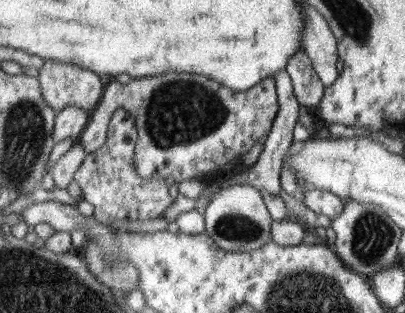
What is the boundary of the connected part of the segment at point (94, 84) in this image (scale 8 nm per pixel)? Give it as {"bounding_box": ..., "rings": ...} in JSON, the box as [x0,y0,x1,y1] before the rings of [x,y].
{"bounding_box":[38,59,102,113],"rings":[[[44,59],[44,65],[38,71],[38,83],[40,83],[40,95],[44,97],[44,103],[54,111],[62,111],[66,107],[76,107],[84,113],[94,111],[102,97],[102,81],[100,75],[90,73],[88,69],[80,69],[74,63],[64,63],[64,61],[54,61],[54,59]]]}

